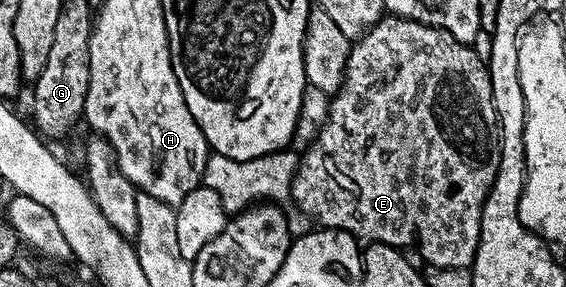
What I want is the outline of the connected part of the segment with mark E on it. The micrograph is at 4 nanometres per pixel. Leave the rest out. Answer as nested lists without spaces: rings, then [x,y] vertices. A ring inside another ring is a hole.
[[[384,16],[370,26],[368,30],[362,34],[360,38],[354,39],[351,55],[347,61],[347,67],[343,73],[343,83],[339,91],[330,99],[331,107],[327,110],[327,123],[319,130],[319,135],[311,142],[311,147],[307,151],[302,151],[299,164],[295,168],[295,177],[291,180],[291,188],[289,191],[290,201],[296,202],[297,210],[303,214],[307,214],[312,223],[318,224],[320,227],[328,230],[346,230],[347,233],[355,235],[356,238],[367,244],[378,244],[380,246],[394,246],[396,248],[404,248],[408,246],[411,250],[416,250],[427,266],[436,266],[437,268],[457,268],[458,270],[467,270],[475,263],[475,253],[477,252],[477,244],[479,243],[479,233],[481,232],[481,212],[485,208],[485,200],[489,196],[489,192],[493,188],[493,180],[497,176],[497,168],[501,164],[501,148],[499,147],[499,119],[495,116],[493,108],[493,92],[491,91],[491,81],[489,80],[489,72],[487,71],[487,63],[475,51],[474,45],[457,40],[449,32],[438,30],[435,26],[426,26],[412,18],[401,18],[398,16]]]

